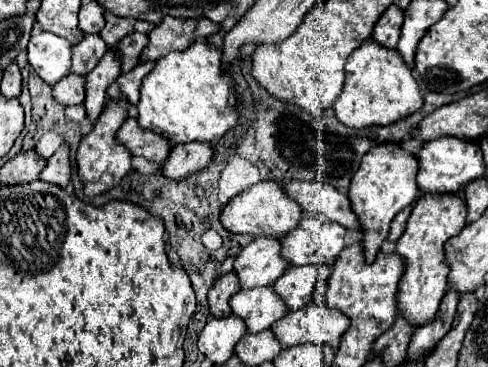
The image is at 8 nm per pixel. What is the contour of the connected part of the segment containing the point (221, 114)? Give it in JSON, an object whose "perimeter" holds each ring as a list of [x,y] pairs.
{"perimeter":[[[194,41],[184,51],[164,55],[160,61],[156,61],[156,67],[152,67],[152,61],[142,61],[130,73],[122,73],[108,87],[110,99],[126,99],[132,105],[138,103],[140,127],[156,133],[160,131],[170,145],[178,145],[190,141],[210,143],[216,137],[224,137],[240,123],[242,115],[238,103],[228,103],[230,91],[234,91],[234,77],[222,69],[222,51],[212,43]]]}

